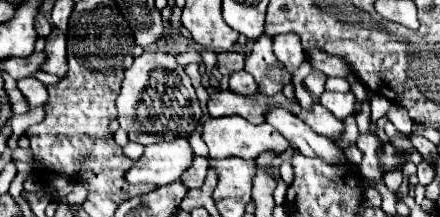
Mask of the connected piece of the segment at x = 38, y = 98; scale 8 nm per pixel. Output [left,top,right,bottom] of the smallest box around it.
[17,78,49,110]

